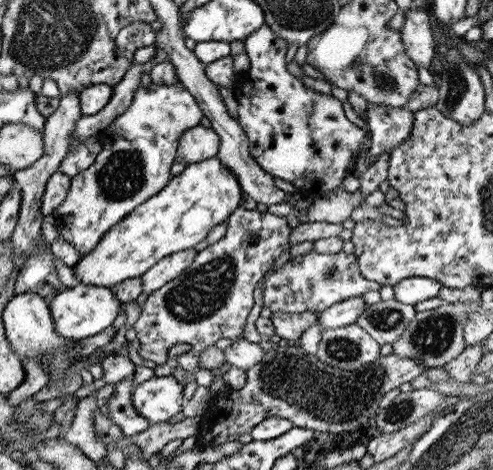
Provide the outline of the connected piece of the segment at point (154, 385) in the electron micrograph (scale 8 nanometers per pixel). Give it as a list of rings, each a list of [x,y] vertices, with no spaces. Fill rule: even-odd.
[[[153,375],[134,387],[131,392],[133,409],[151,424],[169,420],[185,405],[182,386],[171,375]]]

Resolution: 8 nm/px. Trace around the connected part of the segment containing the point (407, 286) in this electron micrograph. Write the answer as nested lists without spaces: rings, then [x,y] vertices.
[[[409,277],[399,280],[393,286],[394,298],[399,302],[414,306],[427,298],[437,296],[442,287],[436,280],[425,277]]]

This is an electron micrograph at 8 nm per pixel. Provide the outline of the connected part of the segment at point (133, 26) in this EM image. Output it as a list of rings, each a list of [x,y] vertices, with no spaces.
[[[133,21],[121,28],[114,43],[120,53],[127,55],[126,59],[131,66],[136,64],[133,63],[133,57],[130,56],[133,51],[143,46],[151,46],[155,40],[156,32],[149,27],[149,23]]]

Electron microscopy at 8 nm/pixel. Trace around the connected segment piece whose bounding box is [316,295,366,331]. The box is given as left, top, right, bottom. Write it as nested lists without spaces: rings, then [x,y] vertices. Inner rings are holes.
[[[361,295],[336,302],[324,308],[321,313],[318,313],[316,322],[318,322],[320,329],[323,331],[341,328],[354,323],[357,316],[363,312],[365,305]]]

